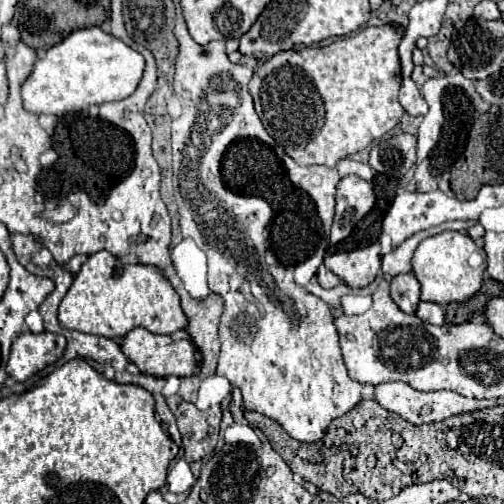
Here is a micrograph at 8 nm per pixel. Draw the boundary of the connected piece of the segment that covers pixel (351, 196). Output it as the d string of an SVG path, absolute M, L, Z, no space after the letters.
M347 175L337 183L335 189L335 219L329 243L335 245L343 241L357 221L361 221L373 207L375 195L371 183L363 181L357 175Z

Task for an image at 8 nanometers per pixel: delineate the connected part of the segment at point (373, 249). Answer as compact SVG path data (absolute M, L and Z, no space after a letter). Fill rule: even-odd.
M375 241L355 251L327 255L325 265L333 273L337 273L349 287L367 287L381 271L381 247Z

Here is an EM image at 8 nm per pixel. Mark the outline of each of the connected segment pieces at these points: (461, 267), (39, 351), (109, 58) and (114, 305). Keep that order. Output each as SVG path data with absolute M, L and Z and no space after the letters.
M443 231L421 241L411 259L413 275L421 285L421 301L431 301L437 305L467 301L471 295L475 295L481 287L485 267L485 251L477 247L471 237L457 231Z
M21 333L11 345L7 375L15 381L25 381L33 373L55 363L65 351L65 337L55 333Z
M101 27L77 29L35 61L31 75L21 85L23 107L37 115L65 115L85 111L93 103L101 105L129 97L141 79L143 67L145 61L141 53L101 31Z
M107 251L89 255L75 275L73 285L59 305L59 323L65 329L103 335L119 339L135 327L143 327L151 333L171 335L185 329L187 319L179 305L179 295L157 267L149 265L121 265L117 257Z

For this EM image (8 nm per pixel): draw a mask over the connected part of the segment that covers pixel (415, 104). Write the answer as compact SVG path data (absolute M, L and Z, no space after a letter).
M403 77L399 99L403 101L403 107L407 113L411 113L411 115L425 115L427 113L427 103L421 97L415 83L411 81L411 77Z

